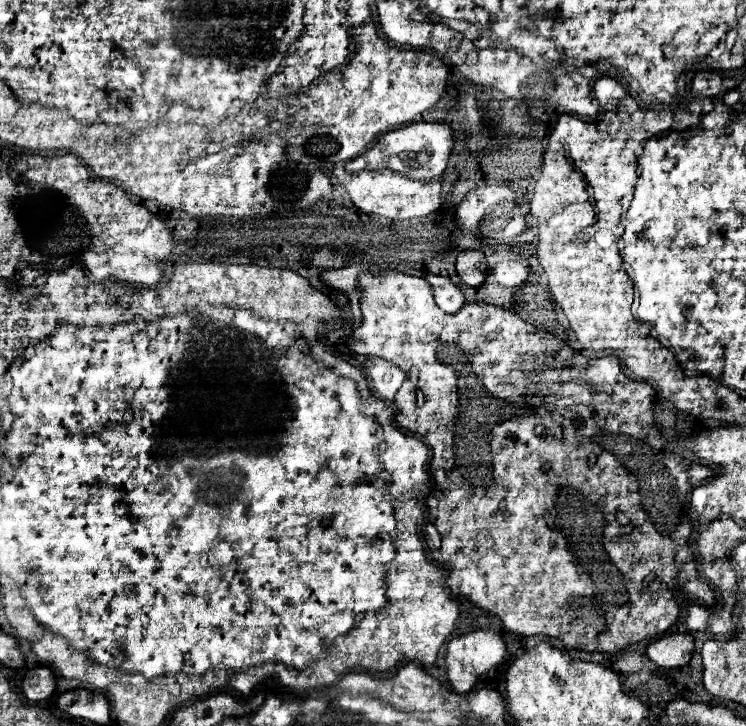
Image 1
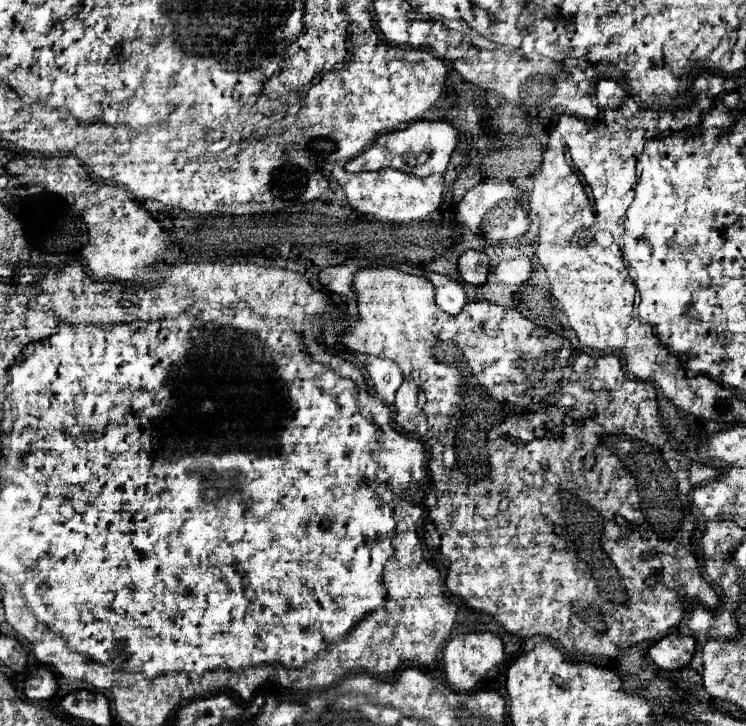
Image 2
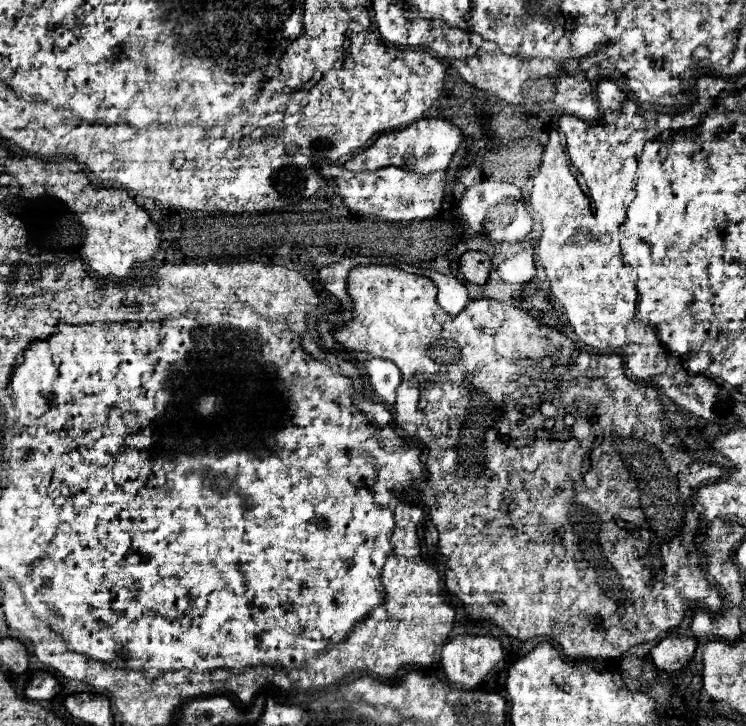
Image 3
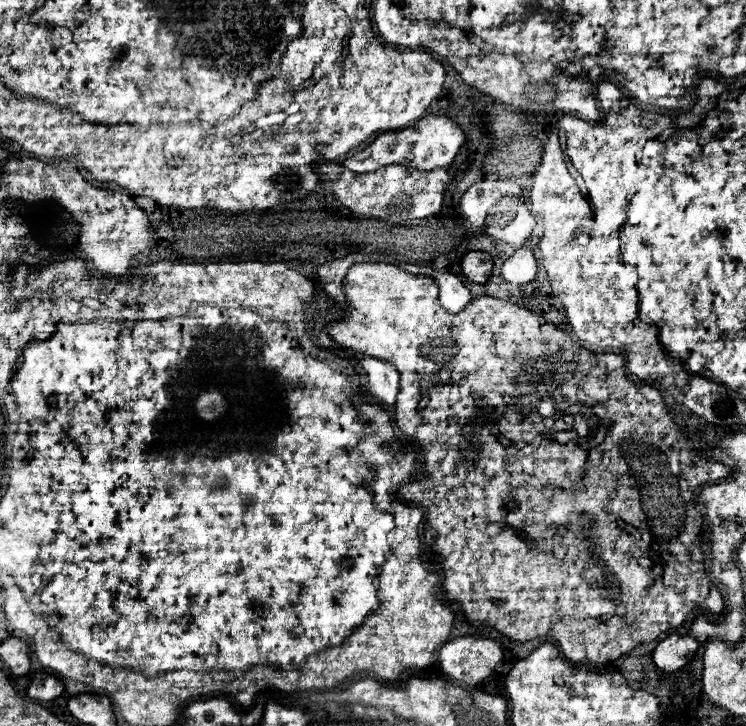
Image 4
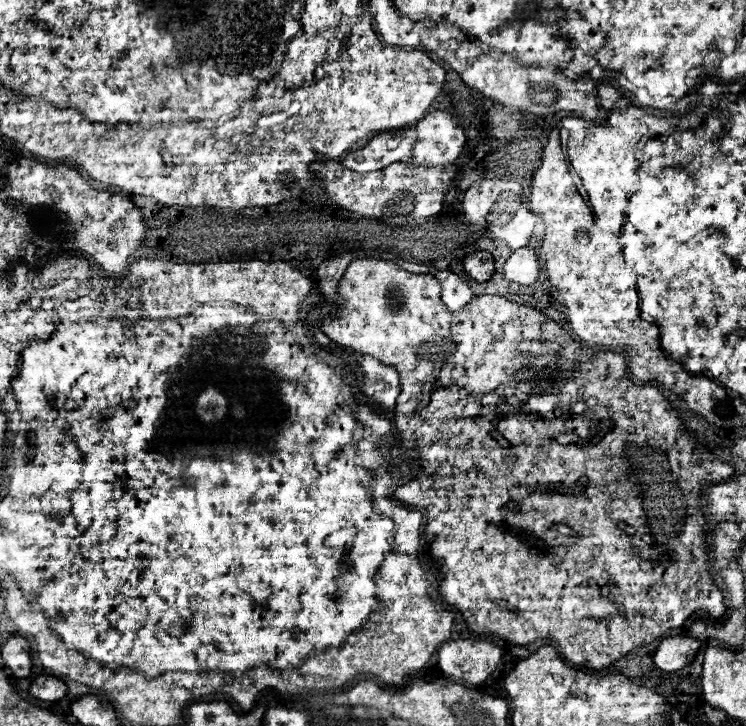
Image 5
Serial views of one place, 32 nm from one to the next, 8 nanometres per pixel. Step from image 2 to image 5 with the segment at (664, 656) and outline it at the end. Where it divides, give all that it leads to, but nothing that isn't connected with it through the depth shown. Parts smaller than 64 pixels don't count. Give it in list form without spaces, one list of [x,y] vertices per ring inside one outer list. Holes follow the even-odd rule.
[[[670,636],[660,642],[660,646],[654,652],[654,664],[660,670],[666,672],[676,672],[688,666],[696,652],[700,650],[700,640],[694,638],[680,638],[680,636]]]

